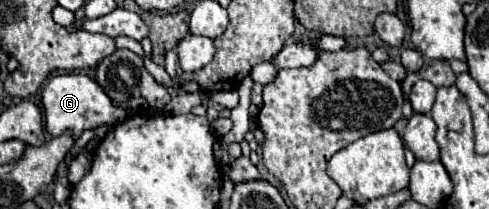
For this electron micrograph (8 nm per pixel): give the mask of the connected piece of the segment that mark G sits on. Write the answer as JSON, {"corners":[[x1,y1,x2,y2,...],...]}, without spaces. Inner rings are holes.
{"corners":[[61,74,51,78,41,92,41,102,45,108,45,130,49,136,61,136,69,132,77,140,87,128,95,128,99,124,113,126,127,116,123,108,113,106,111,98,93,78,83,74]]}

